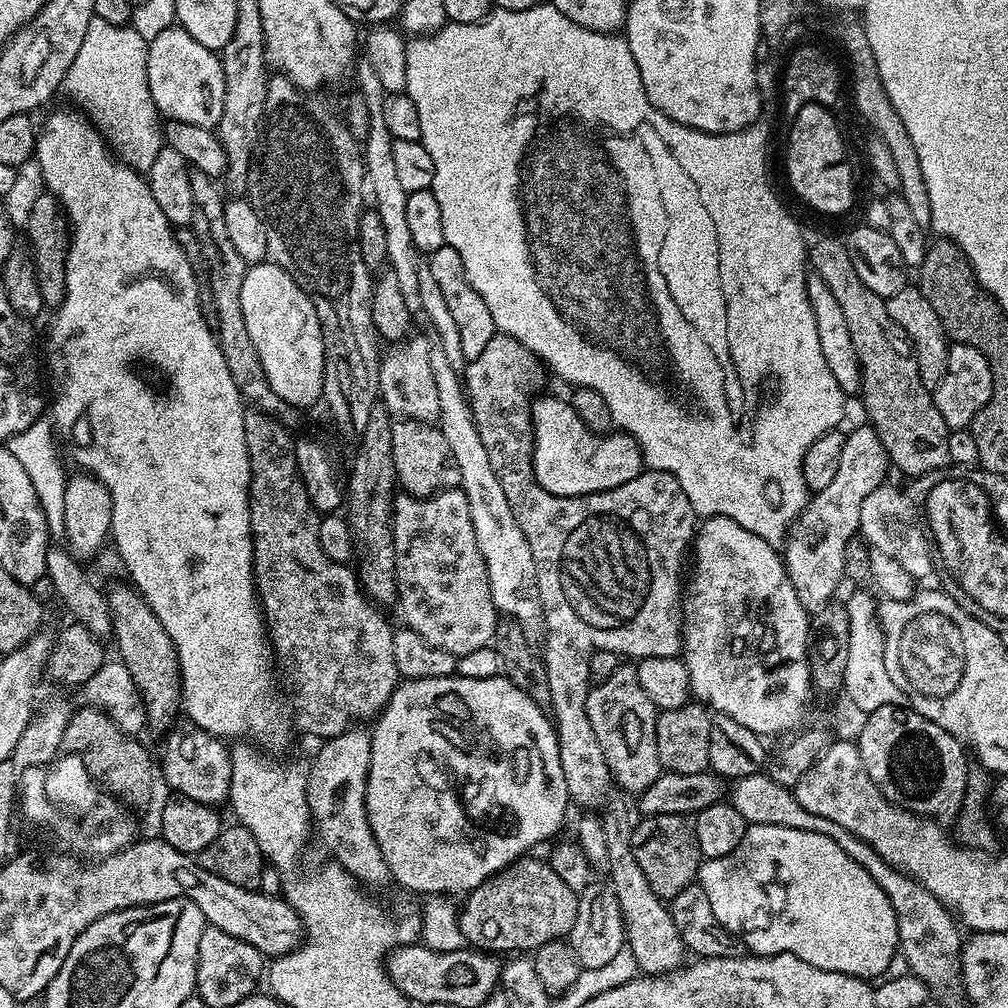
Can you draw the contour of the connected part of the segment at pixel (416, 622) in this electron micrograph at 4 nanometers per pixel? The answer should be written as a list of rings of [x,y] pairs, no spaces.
[[[447,488],[445,492],[436,492],[433,496],[417,498],[407,494],[400,494],[395,497],[392,509],[392,545],[394,546],[394,562],[396,563],[396,598],[403,627],[414,630],[414,634],[422,634],[426,642],[439,649],[446,650],[456,657],[473,653],[482,647],[491,645],[496,638],[496,625],[498,623],[498,613],[494,606],[494,598],[490,594],[490,582],[488,581],[488,571],[486,562],[482,558],[482,550],[478,550],[478,538],[474,538],[474,522],[470,518],[470,502],[466,498],[464,489]]]

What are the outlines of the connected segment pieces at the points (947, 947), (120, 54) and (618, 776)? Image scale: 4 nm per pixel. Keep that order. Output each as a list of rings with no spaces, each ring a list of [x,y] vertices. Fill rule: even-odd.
[[[758,771],[753,776],[738,776],[731,781],[732,796],[730,802],[746,823],[761,824],[762,826],[786,826],[794,830],[806,830],[814,834],[822,834],[830,838],[838,846],[842,846],[844,853],[858,866],[862,866],[882,886],[886,898],[890,898],[890,906],[894,906],[894,914],[898,922],[899,955],[909,964],[911,975],[917,976],[922,984],[932,991],[937,997],[942,995],[961,995],[962,969],[960,967],[960,950],[962,947],[961,925],[955,915],[949,912],[947,906],[938,902],[930,890],[910,878],[906,873],[899,872],[890,866],[883,858],[869,846],[862,842],[850,830],[838,826],[838,822],[830,822],[830,818],[818,818],[818,814],[810,814],[796,798],[795,791],[786,786],[778,786],[763,771]]]
[[[94,16],[83,39],[82,47],[67,71],[62,85],[64,94],[68,94],[84,115],[106,135],[112,150],[139,172],[146,172],[154,164],[158,150],[164,147],[160,115],[150,95],[149,80],[146,74],[148,61],[148,41],[130,26],[118,26]]]
[[[621,663],[614,674],[589,687],[586,714],[590,714],[590,726],[594,726],[602,754],[606,754],[606,766],[610,766],[615,787],[625,793],[644,792],[650,782],[660,777],[662,771],[656,741],[658,710],[654,702],[650,702],[646,690],[642,690],[638,674],[631,663]]]

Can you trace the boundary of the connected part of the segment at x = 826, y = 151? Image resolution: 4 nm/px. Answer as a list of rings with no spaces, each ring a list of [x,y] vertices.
[[[807,104],[797,110],[791,117],[792,125],[788,128],[788,157],[785,158],[784,164],[788,167],[788,184],[796,191],[796,196],[800,200],[805,200],[810,207],[816,212],[825,212],[828,216],[840,216],[843,212],[848,212],[852,208],[852,168],[844,161],[844,136],[840,133],[840,124],[832,117],[833,109],[823,104]]]

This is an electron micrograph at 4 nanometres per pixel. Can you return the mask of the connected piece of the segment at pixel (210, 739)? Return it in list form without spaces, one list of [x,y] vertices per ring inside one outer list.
[[[195,725],[176,726],[163,737],[158,763],[173,793],[194,798],[203,804],[218,806],[227,799],[230,778],[233,777],[232,755],[221,738],[202,731]]]

